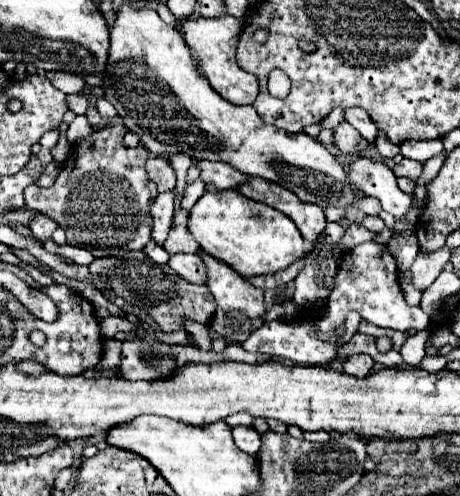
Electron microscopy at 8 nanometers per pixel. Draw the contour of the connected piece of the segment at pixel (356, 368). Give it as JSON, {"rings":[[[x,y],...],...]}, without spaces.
{"rings":[[[352,354],[344,360],[344,372],[356,378],[364,378],[374,366],[374,360],[370,354]]]}

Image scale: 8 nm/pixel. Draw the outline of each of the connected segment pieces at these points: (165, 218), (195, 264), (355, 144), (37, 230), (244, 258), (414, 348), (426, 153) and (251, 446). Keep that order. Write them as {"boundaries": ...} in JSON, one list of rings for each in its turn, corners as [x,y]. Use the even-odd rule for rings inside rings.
{"boundaries":[[[[168,190],[158,194],[158,198],[152,204],[152,220],[154,220],[154,228],[152,228],[152,238],[158,244],[164,244],[168,230],[172,226],[172,218],[174,218],[174,200],[176,200],[176,192]]],[[[172,254],[168,266],[188,282],[206,284],[206,268],[198,254]]],[[[346,120],[340,122],[340,126],[334,128],[334,144],[340,148],[340,152],[344,154],[358,154],[362,150],[366,150],[370,144],[358,134],[358,130],[354,130],[354,126],[350,126]]],[[[38,216],[30,222],[30,230],[38,240],[48,240],[56,228],[58,228],[58,224],[50,218],[44,218],[44,216]]],[[[236,190],[206,192],[194,204],[194,210],[190,210],[188,226],[200,244],[200,250],[228,266],[234,266],[234,270],[244,278],[276,274],[306,254],[306,240],[298,234],[298,228],[286,214],[244,198]]],[[[428,330],[416,332],[412,338],[406,340],[406,344],[400,350],[404,364],[414,366],[414,368],[420,364],[420,360],[426,356],[426,340],[428,340]]],[[[406,140],[400,146],[400,152],[404,158],[426,162],[428,158],[442,152],[442,140]]],[[[234,426],[232,430],[234,430],[236,446],[246,454],[256,456],[260,450],[260,434],[252,426]]]]}

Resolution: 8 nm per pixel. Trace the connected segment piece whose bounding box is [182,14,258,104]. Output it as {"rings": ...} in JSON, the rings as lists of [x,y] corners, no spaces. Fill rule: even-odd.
{"rings":[[[224,14],[220,18],[188,18],[182,22],[182,30],[188,46],[200,58],[202,74],[206,74],[210,86],[232,104],[252,104],[258,96],[258,78],[246,70],[240,70],[236,62],[236,44],[242,32],[242,20],[230,14]]]}

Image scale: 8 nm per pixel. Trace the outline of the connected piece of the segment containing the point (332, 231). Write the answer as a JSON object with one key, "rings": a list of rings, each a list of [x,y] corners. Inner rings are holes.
{"rings":[[[328,222],[326,232],[324,232],[324,240],[330,242],[338,242],[344,236],[344,226],[340,222]]]}

